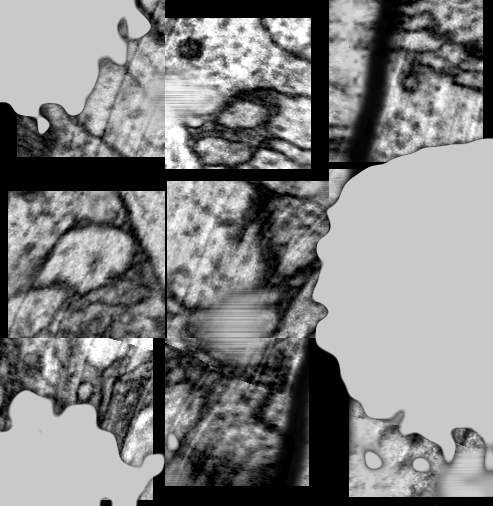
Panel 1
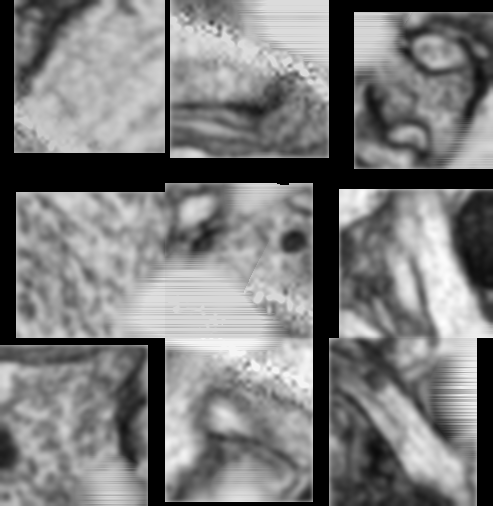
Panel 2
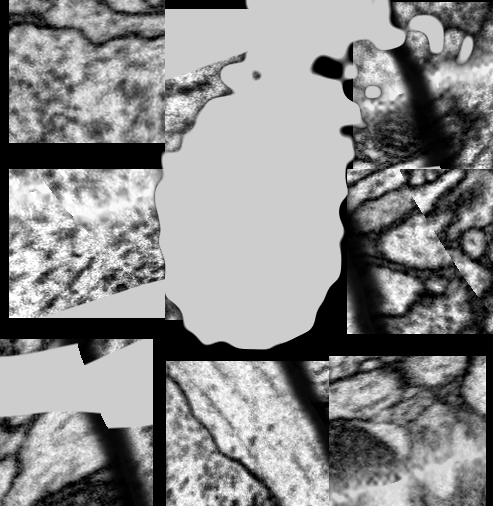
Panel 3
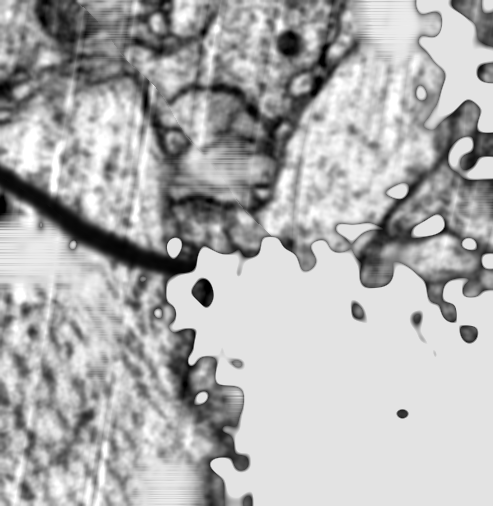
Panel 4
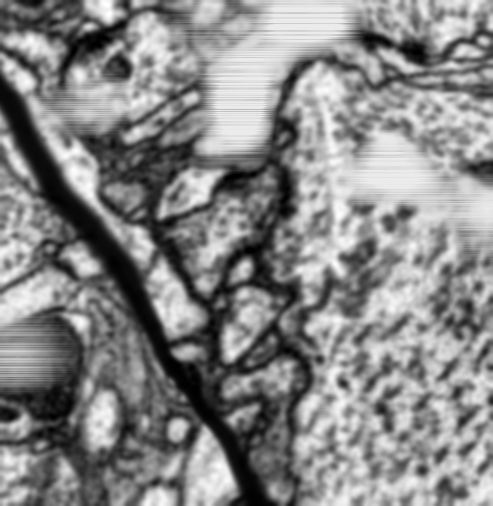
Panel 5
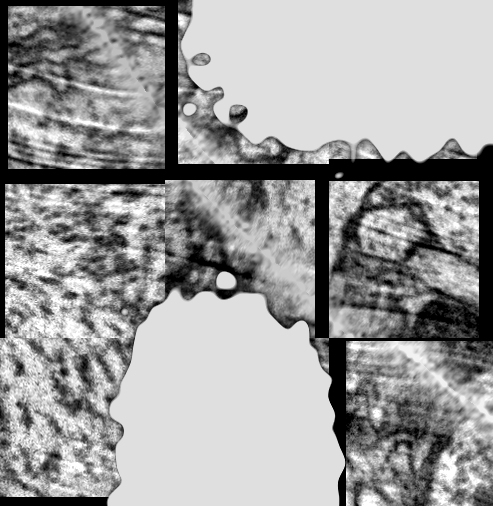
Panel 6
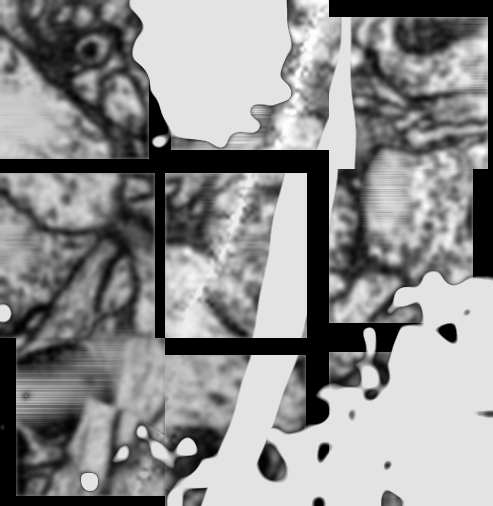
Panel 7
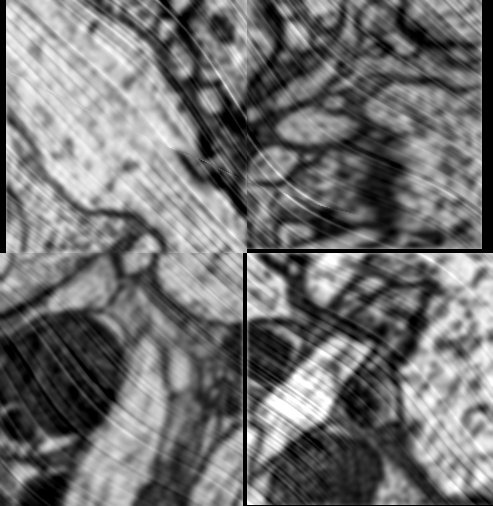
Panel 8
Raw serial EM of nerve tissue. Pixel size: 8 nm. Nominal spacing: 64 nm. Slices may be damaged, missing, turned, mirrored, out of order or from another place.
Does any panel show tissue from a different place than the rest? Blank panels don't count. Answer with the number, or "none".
none

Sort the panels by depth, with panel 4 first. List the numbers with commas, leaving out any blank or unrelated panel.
4, 1, 6, 5, 3, 8, 2, 7

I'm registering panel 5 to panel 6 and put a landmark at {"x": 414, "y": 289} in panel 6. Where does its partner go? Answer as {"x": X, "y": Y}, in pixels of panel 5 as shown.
{"x": 68, "y": 309}

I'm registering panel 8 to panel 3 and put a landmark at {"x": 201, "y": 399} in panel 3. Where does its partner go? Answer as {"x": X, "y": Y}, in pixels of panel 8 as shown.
{"x": 55, "y": 156}

